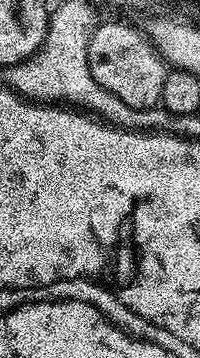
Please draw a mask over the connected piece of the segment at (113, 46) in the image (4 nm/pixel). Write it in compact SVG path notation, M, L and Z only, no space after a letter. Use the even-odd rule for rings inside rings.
M99 21L97 28L92 32L92 40L88 40L88 68L92 68L92 76L96 76L96 84L100 84L100 88L108 88L112 96L117 96L121 102L132 108L147 110L162 101L168 63L143 31L141 34L136 27L129 26L126 22Z

